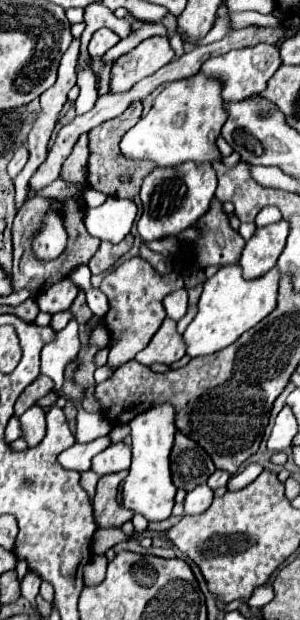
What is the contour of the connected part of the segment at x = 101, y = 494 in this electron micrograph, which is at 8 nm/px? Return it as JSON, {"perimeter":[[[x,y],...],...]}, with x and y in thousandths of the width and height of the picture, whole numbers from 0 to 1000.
{"perimeter":[[[400,760],[400,763],[333,769],[327,785],[320,785],[320,798],[307,805],[313,844],[327,853],[400,850],[407,844],[420,844],[447,834],[447,827],[433,827],[433,821],[413,821],[387,811],[393,782],[413,776],[420,766],[427,766],[420,760]]]}

